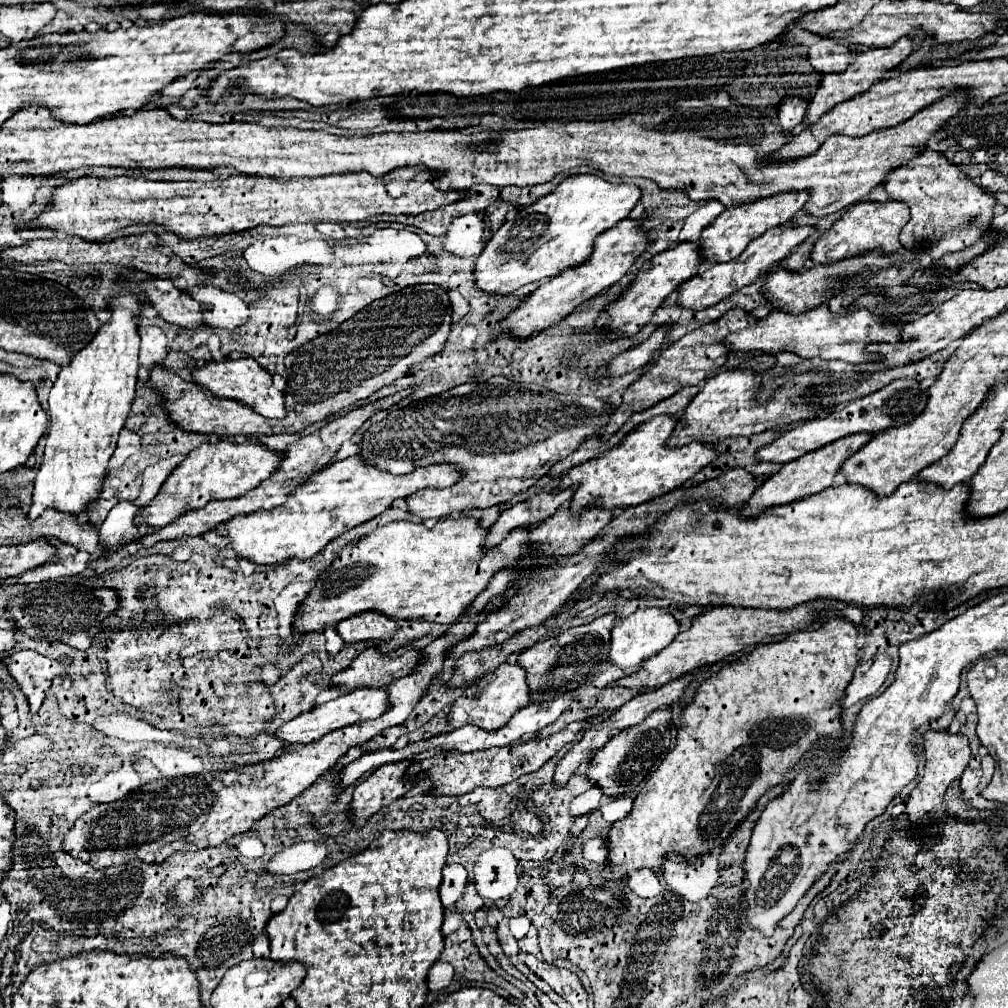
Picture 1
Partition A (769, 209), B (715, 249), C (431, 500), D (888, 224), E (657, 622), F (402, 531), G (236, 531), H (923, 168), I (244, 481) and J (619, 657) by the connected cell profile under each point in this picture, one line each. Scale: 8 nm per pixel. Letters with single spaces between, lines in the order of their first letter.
A B
C
D
E J
F
G
H
I

